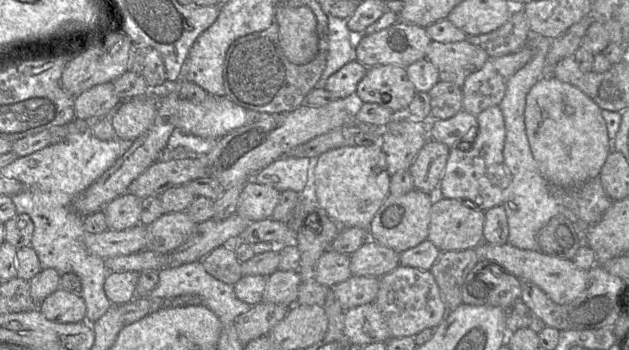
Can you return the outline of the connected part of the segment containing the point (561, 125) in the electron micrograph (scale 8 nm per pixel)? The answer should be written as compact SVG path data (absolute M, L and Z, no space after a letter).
M542 77L526 97L524 121L530 149L543 178L563 188L597 177L612 142L601 108L579 88L553 77Z

